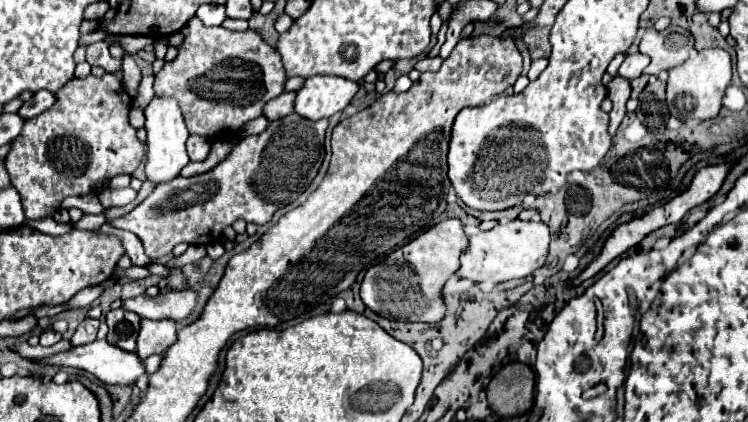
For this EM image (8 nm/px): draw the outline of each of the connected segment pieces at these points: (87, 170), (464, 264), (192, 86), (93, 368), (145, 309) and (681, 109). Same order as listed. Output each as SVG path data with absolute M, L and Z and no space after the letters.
M74 76L72 80L68 80L68 84L64 84L64 88L60 88L60 92L56 92L56 104L52 108L24 122L22 132L10 142L10 152L4 160L4 166L10 174L12 186L22 198L28 220L52 216L62 198L88 194L96 182L114 178L118 174L132 174L138 168L140 160L146 156L146 144L136 138L136 130L128 124L130 104L132 98L126 94L122 82L116 80L116 76Z
M504 220L494 226L490 232L480 232L468 238L470 244L460 256L460 268L456 272L458 278L468 278L472 282L506 282L512 278L530 276L534 270L542 268L548 256L550 232L548 226L540 220L524 222L524 220Z
M192 18L182 34L186 40L176 60L164 64L156 74L154 92L176 98L190 134L208 140L232 136L240 132L244 122L262 116L268 100L284 92L286 72L280 54L258 32L232 32L222 26L206 28L198 18Z
M94 340L90 344L82 344L82 346L76 346L76 348L70 348L66 352L46 356L46 358L32 358L32 362L40 364L40 366L70 366L70 368L78 368L78 370L94 374L104 384L128 384L128 386L132 386L136 378L146 376L146 370L142 366L142 360L138 358L138 354L124 352L124 350L108 344L106 340Z
M170 290L170 292L160 292L158 296L136 296L122 300L122 306L128 312L136 312L140 318L150 318L150 320L184 320L192 308L194 308L196 294L192 290Z
M706 48L696 54L696 58L688 58L684 64L668 70L668 86L666 86L666 102L672 116L680 120L688 118L714 118L720 112L722 96L732 78L732 60L730 54L722 48Z

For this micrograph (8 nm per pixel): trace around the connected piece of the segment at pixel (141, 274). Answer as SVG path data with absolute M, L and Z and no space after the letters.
M132 266L130 270L120 270L116 268L116 276L130 276L130 278L148 278L150 276L150 270L148 268L138 268L138 266Z

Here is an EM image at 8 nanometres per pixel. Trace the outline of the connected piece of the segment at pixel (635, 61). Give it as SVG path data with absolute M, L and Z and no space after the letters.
M628 54L626 60L622 62L622 66L618 68L618 74L622 78L626 78L626 80L634 80L644 72L644 68L648 64L650 64L648 56L644 56L644 54Z

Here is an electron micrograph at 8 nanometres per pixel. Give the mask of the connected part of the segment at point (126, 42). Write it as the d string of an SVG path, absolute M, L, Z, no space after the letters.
M118 36L116 42L118 42L118 46L120 46L124 52L136 56L138 50L142 50L142 48L146 48L146 46L152 44L152 38L150 38L150 36Z

